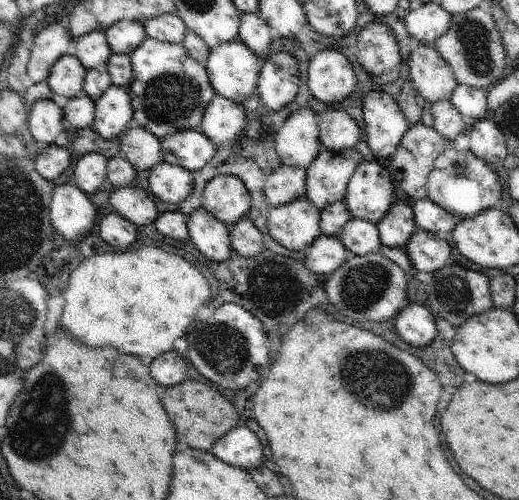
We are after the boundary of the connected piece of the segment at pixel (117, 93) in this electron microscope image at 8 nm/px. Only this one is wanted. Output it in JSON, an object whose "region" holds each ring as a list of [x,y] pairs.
{"region":[[[111,84],[95,101],[93,127],[105,139],[121,137],[132,126],[133,107],[129,87]]]}

